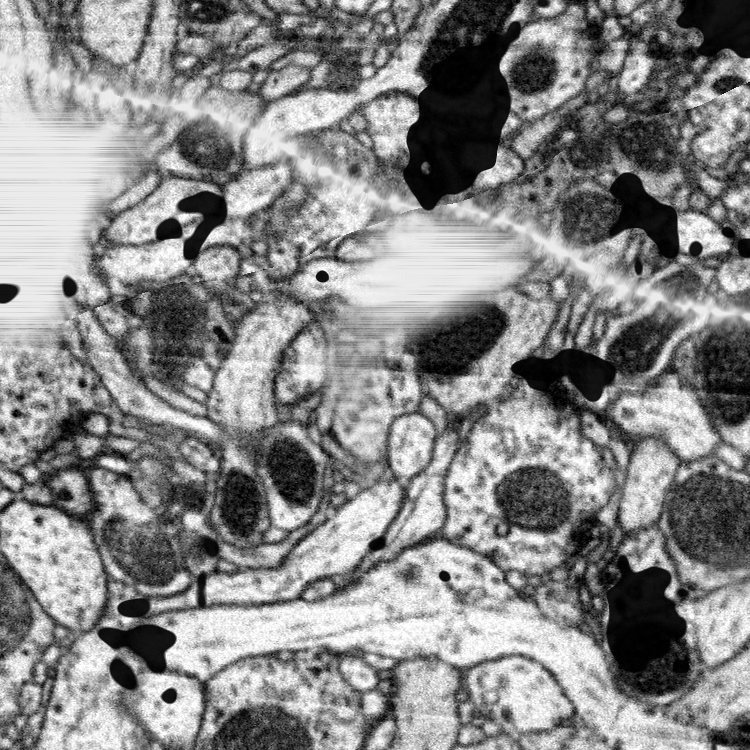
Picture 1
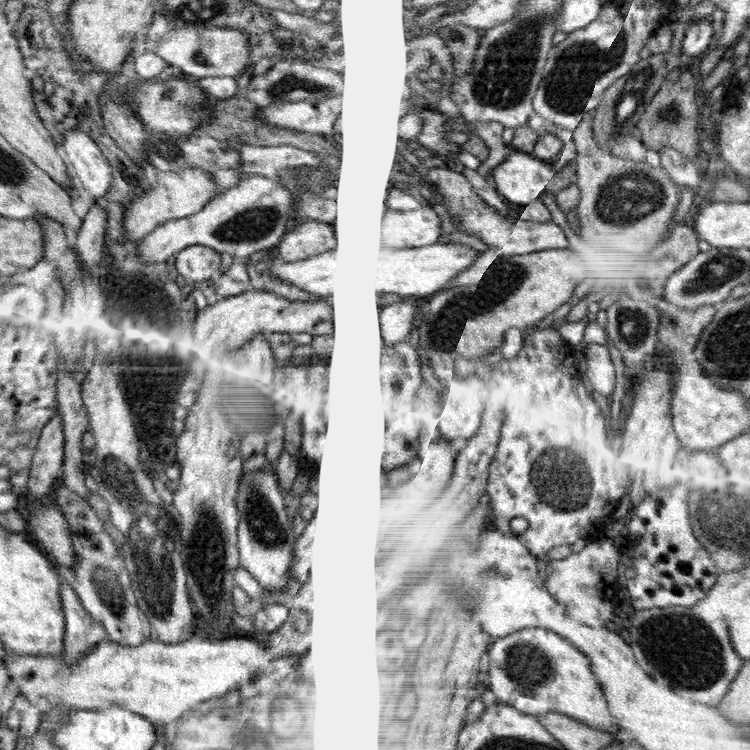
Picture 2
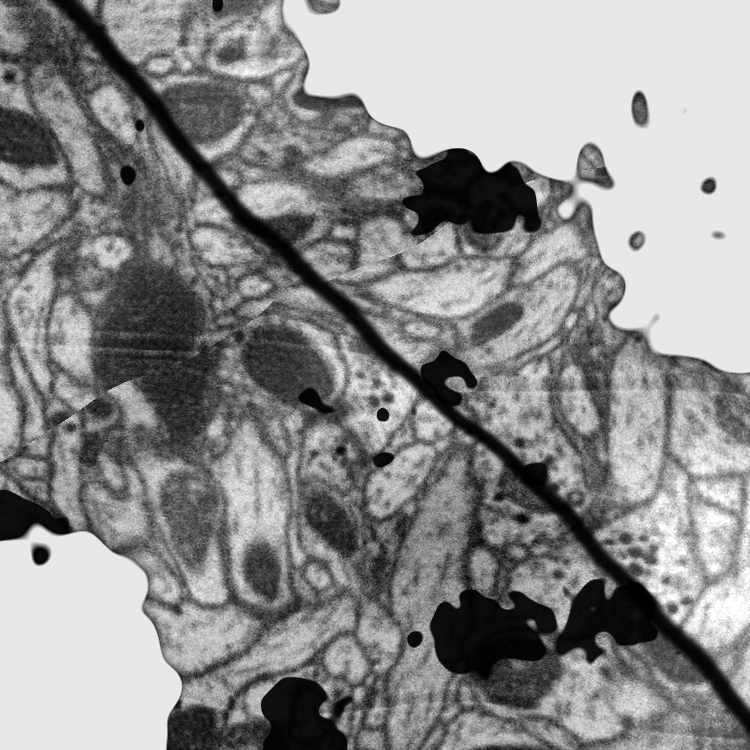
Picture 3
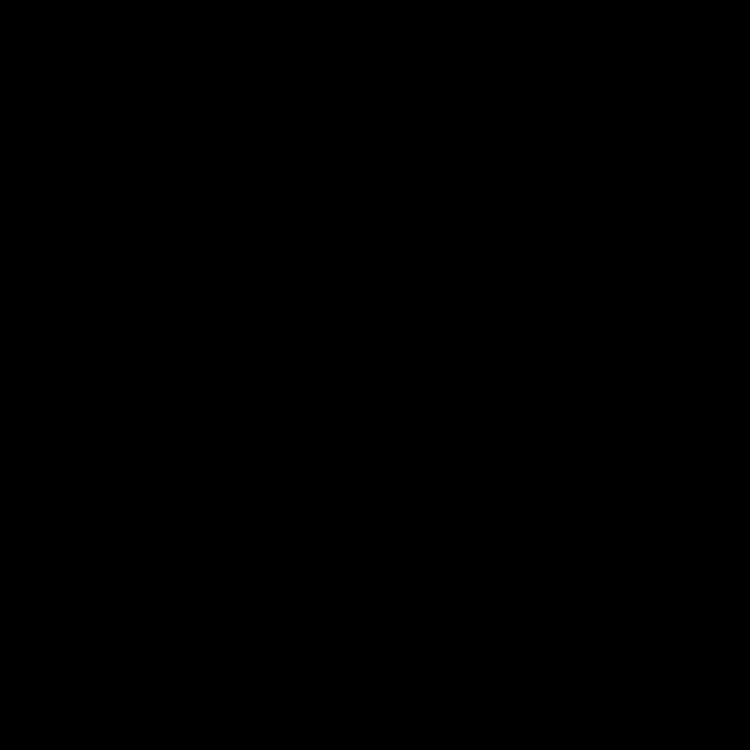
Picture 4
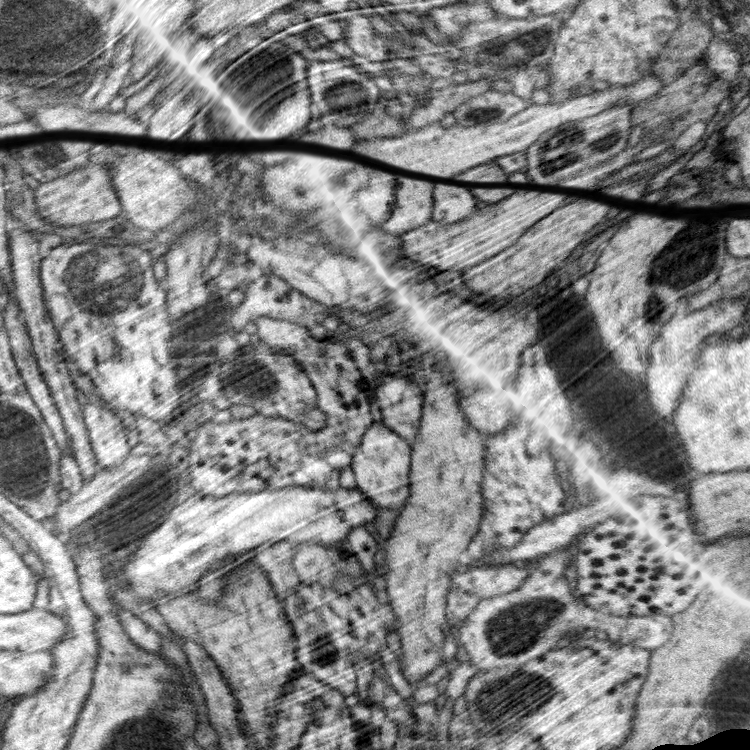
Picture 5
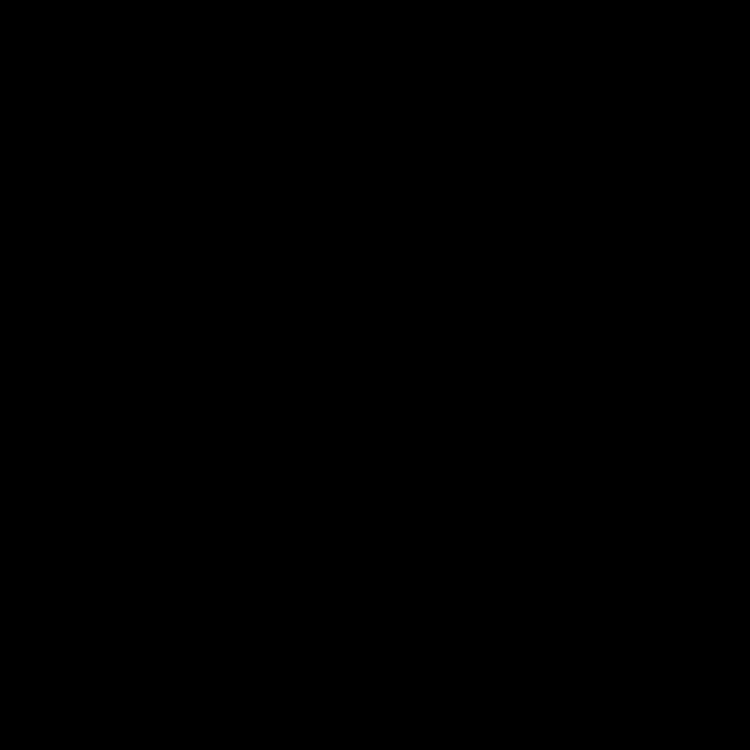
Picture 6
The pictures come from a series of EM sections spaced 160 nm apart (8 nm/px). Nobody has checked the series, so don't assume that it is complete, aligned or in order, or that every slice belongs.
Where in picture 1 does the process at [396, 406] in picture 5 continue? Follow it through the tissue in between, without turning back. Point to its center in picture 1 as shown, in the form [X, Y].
[411, 447]

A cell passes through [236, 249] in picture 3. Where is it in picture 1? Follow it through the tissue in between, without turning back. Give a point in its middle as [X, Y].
[218, 264]

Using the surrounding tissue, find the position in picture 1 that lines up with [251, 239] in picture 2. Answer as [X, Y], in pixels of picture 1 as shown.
[283, 246]

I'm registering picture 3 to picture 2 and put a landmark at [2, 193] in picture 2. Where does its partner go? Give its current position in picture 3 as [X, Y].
[5, 167]

